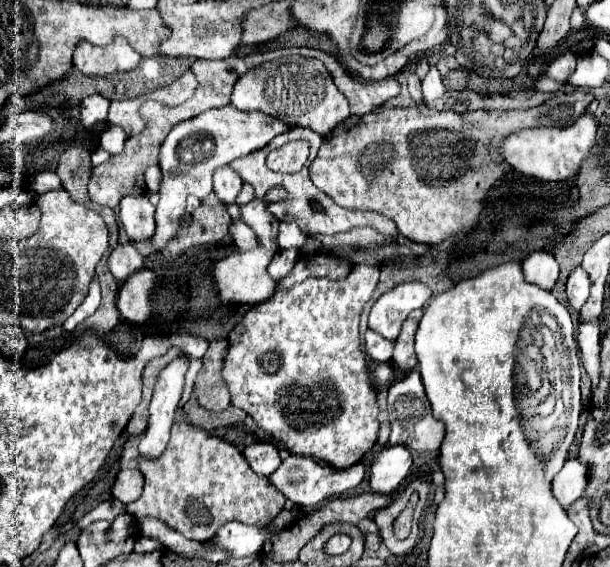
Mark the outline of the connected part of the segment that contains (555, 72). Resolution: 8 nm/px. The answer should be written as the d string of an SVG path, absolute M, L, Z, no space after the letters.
M567 52L567 54L561 54L559 58L555 58L547 70L545 70L545 76L547 78L553 78L557 82L565 82L573 72L575 72L575 66L577 66L577 58Z

